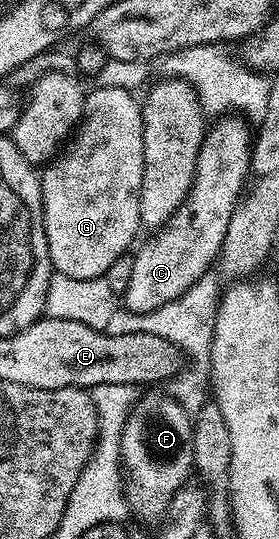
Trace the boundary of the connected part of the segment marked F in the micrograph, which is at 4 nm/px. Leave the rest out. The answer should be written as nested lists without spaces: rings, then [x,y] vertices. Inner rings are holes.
[[[140,396],[121,431],[119,459],[125,474],[128,510],[143,521],[162,521],[173,495],[188,484],[187,476],[192,476],[195,467],[192,414],[174,396]]]

